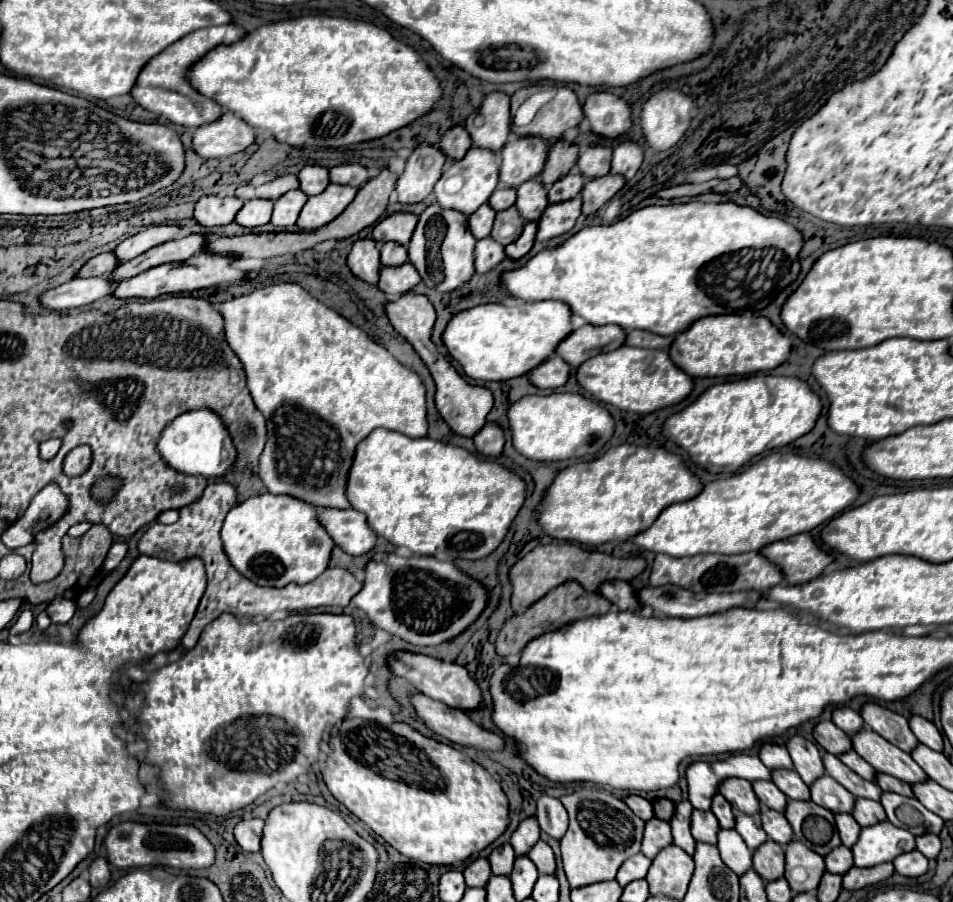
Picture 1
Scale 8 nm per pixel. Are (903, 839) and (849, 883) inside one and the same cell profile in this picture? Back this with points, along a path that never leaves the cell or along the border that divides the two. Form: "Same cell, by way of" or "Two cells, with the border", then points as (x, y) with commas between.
Two cells, with the border (854, 865), (860, 868), (867, 868), (870, 866), (877, 866), (878, 864), (883, 864), (884, 862), (893, 862)

